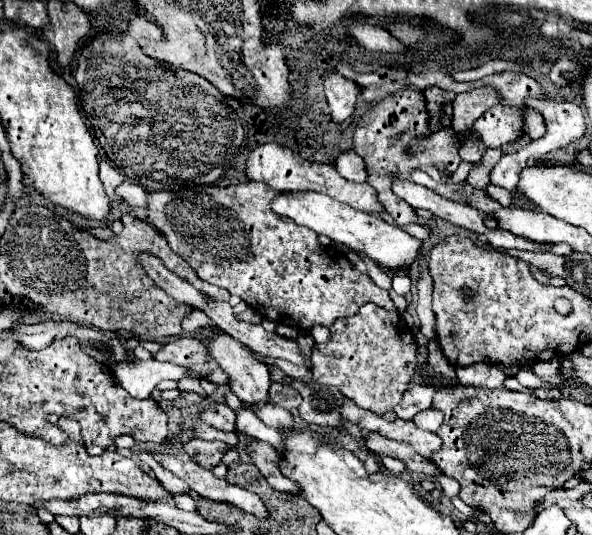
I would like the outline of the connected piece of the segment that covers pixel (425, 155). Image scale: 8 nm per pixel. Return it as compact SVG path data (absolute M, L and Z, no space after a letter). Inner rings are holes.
M415 88L399 90L381 102L377 102L373 108L369 108L361 120L355 126L353 132L353 150L365 160L367 166L367 184L371 184L377 190L377 198L383 204L385 212L389 212L397 226L405 226L411 222L417 222L415 210L403 200L399 200L391 192L391 178L389 174L399 174L403 178L409 176L413 168L427 166L441 162L445 166L445 172L452 176L462 161L458 152L458 134L452 129L445 128L443 131L428 136L427 129L429 116L425 108L425 96L423 92ZM448 131L448 132L447 132ZM416 140L416 145L415 145ZM451 164L451 165L450 165Z

